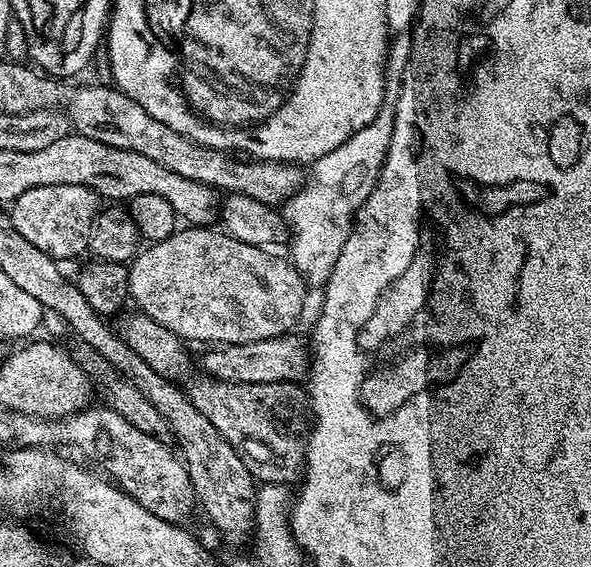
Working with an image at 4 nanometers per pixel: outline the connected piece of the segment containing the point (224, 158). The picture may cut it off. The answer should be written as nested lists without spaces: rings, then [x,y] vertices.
[[[107,86],[76,87],[69,93],[64,107],[68,110],[71,130],[75,134],[90,137],[90,141],[100,141],[102,145],[110,145],[114,149],[140,153],[142,157],[150,157],[150,161],[158,161],[158,165],[190,181],[205,183],[220,193],[254,197],[254,201],[262,201],[267,207],[279,208],[303,187],[306,178],[303,166],[272,163],[268,159],[249,161],[244,157],[233,157],[227,151],[216,151],[212,147],[198,145],[182,137],[182,133],[174,133],[174,129],[162,125],[162,121],[154,121],[154,117],[150,117],[150,113],[146,113],[146,109],[138,105],[138,101],[117,91],[115,86]]]

